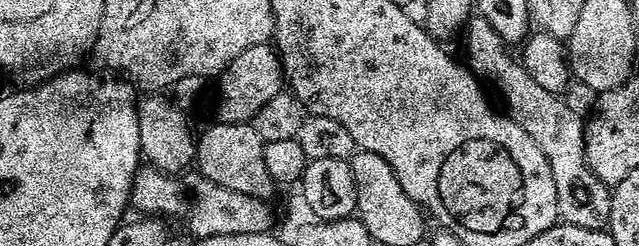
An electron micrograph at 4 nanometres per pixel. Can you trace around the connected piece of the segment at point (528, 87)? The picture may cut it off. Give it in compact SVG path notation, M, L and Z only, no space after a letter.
M469 18L467 31L468 36L464 39L464 47L468 50L467 66L489 84L496 83L497 89L504 94L503 106L508 118L534 137L534 145L538 145L538 149L546 153L546 161L550 161L550 173L554 173L554 189L558 193L559 218L582 229L605 230L610 221L612 192L609 184L602 182L588 164L584 148L585 120L569 108L564 97L537 85L534 77L526 73L523 62L516 60L515 63L508 56L509 46L498 37L498 33L494 33L494 25L490 25L490 21Z

